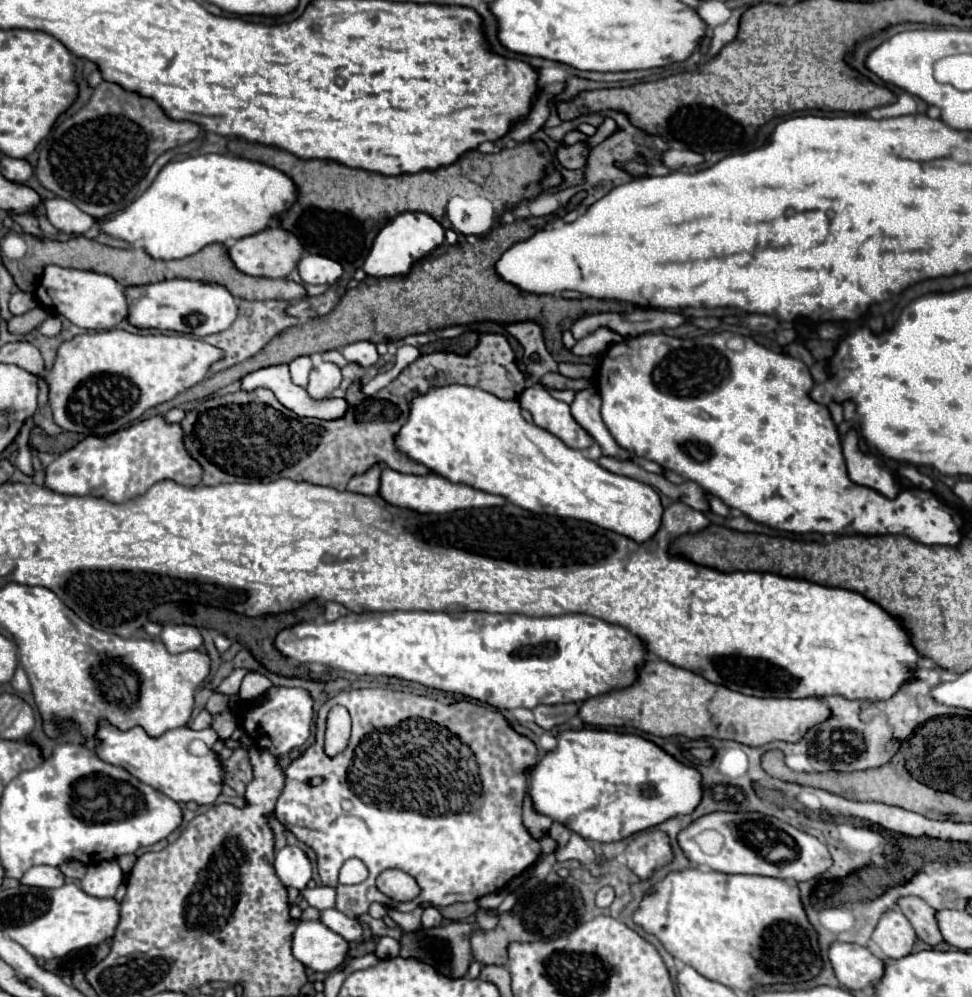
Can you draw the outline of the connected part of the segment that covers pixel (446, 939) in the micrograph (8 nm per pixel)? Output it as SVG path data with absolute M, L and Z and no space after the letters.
M448 923L434 929L418 929L412 933L402 933L400 937L400 957L408 959L414 957L422 963L432 965L440 975L450 979L462 979L468 973L468 967L472 963L472 951L468 943L468 935L472 933L470 923Z

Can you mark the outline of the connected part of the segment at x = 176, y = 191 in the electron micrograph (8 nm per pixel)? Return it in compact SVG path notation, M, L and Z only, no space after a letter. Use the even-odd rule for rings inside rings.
M206 153L166 163L152 185L128 207L96 221L102 233L112 239L140 245L152 259L182 259L194 255L208 243L230 243L232 239L240 239L240 235L264 231L270 225L272 215L276 215L276 211L284 211L292 199L296 199L296 187L282 171L248 159Z

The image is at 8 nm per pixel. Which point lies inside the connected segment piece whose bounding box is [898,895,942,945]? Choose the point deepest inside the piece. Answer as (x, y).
(918, 912)

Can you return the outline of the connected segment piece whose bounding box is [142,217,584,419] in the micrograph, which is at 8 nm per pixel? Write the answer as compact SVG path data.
M534 217L516 219L510 225L492 227L490 233L480 235L470 243L452 245L452 247L444 245L438 251L428 253L404 277L386 277L386 279L366 277L358 287L348 289L342 295L342 299L338 301L338 305L328 315L310 319L302 325L282 331L254 357L246 359L244 363L238 363L236 367L224 369L224 371L212 375L210 379L204 379L202 383L190 387L186 393L180 393L162 405L148 409L142 415L142 419L154 417L154 415L164 415L168 409L178 407L184 401L204 399L204 397L216 393L218 389L222 389L234 381L240 381L244 375L248 375L256 369L290 363L292 359L296 359L300 355L312 355L312 353L324 353L330 349L340 349L354 341L372 341L372 343L398 341L398 339L404 339L406 335L430 333L430 331L438 331L438 329L444 329L450 325L460 325L460 323L534 321L544 329L544 341L546 341L546 347L552 353L552 357L558 363L560 361L572 363L574 355L566 347L560 347L562 345L560 339L562 339L562 331L568 329L568 323L572 327L572 323L584 315L580 301L552 297L552 295L538 297L532 293L522 293L514 285L504 283L494 271L496 259L508 247L512 247L512 243L528 239L528 235L534 235L534 231L536 231Z

